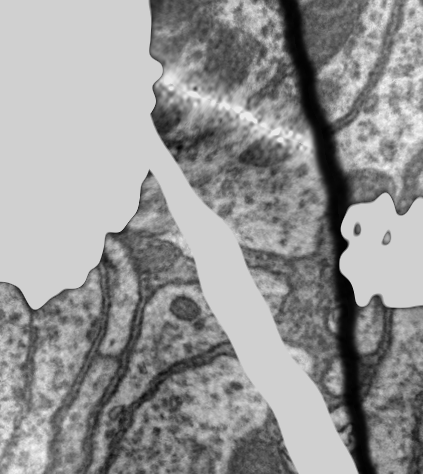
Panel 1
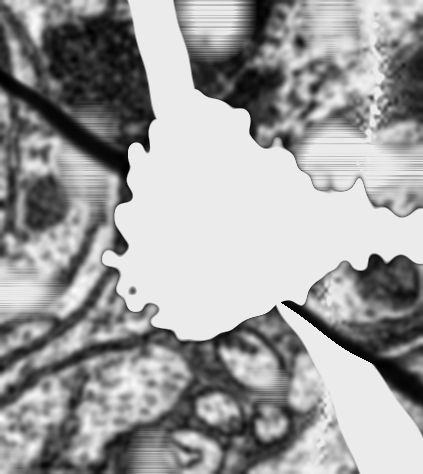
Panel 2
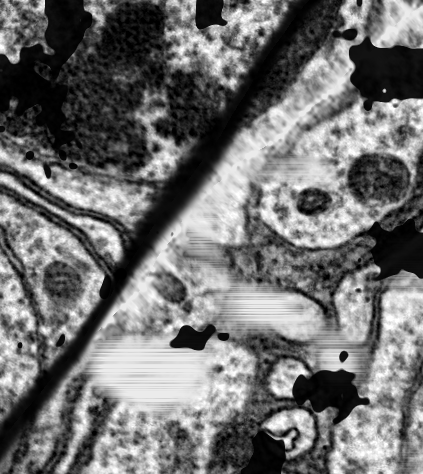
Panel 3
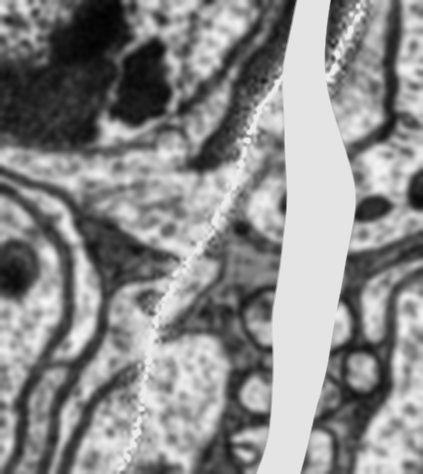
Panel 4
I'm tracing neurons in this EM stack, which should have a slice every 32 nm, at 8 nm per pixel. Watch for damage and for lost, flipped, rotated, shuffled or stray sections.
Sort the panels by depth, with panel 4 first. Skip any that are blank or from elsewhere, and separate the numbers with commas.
4, 2, 3, 1

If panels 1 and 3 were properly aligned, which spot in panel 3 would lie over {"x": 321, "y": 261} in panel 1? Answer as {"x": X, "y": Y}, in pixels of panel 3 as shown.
{"x": 256, "y": 253}

